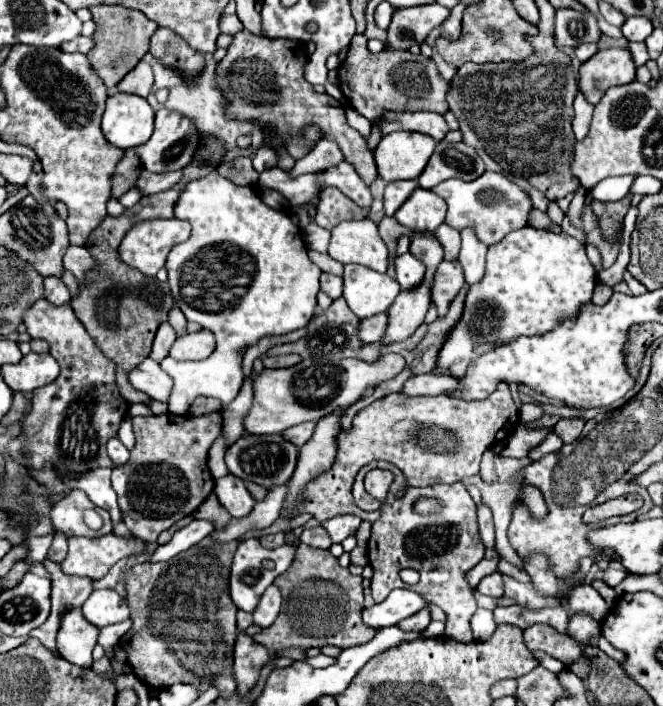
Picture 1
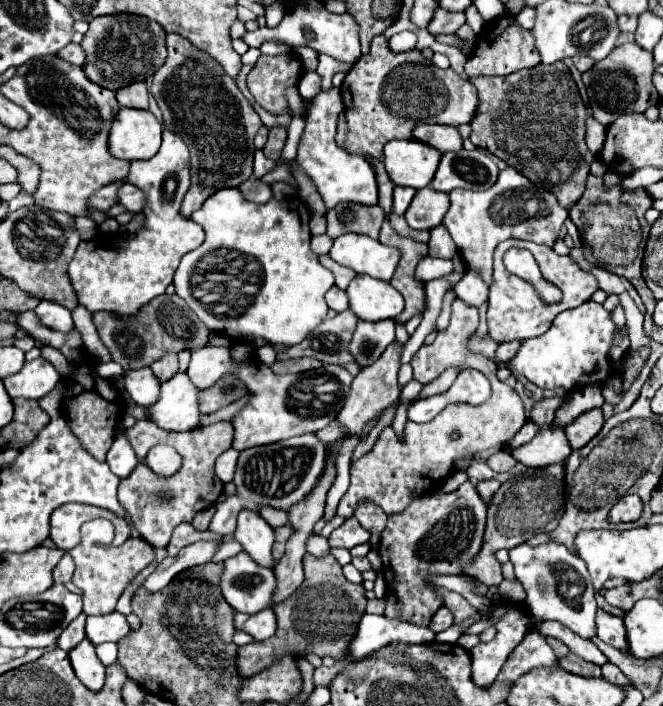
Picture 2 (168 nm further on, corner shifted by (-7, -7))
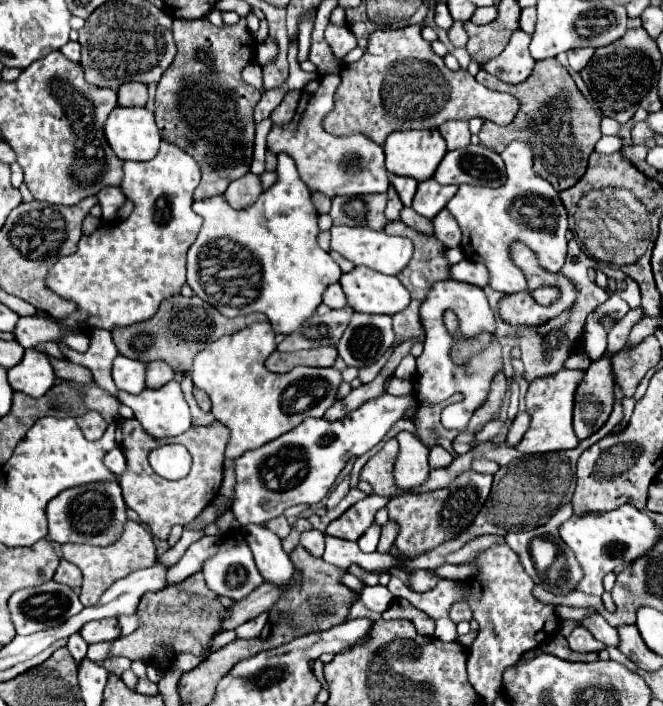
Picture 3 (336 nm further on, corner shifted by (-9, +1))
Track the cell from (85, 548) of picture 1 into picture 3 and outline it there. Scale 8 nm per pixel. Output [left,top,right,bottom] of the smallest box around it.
[61,520,157,606]

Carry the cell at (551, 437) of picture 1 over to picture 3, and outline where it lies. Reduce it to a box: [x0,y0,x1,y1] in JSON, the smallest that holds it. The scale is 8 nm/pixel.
[517,370,581,454]

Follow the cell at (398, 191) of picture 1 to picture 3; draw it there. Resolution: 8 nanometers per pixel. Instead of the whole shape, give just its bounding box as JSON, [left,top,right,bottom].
[391,176,417,206]

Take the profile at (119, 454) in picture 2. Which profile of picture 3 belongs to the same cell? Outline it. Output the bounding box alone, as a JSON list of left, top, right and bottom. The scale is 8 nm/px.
[103,448,125,476]

